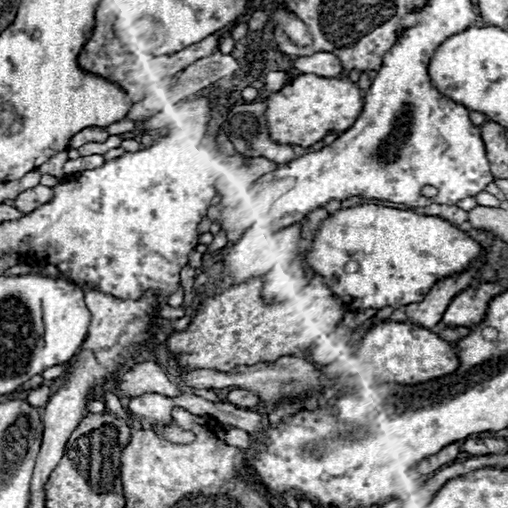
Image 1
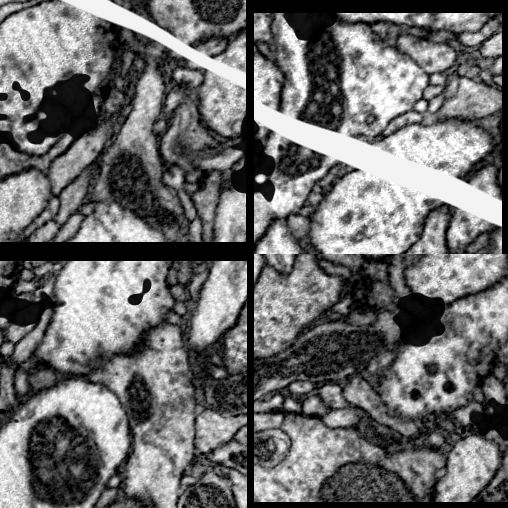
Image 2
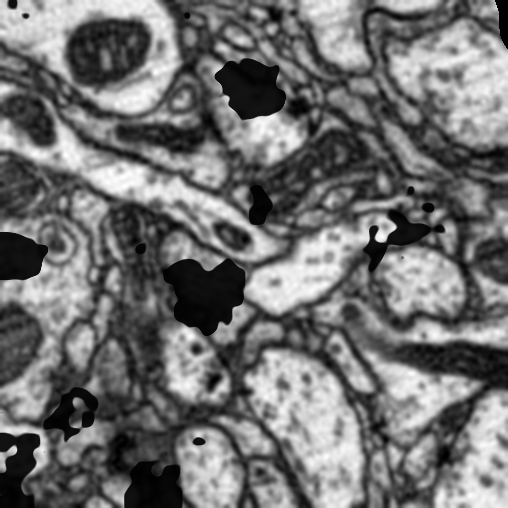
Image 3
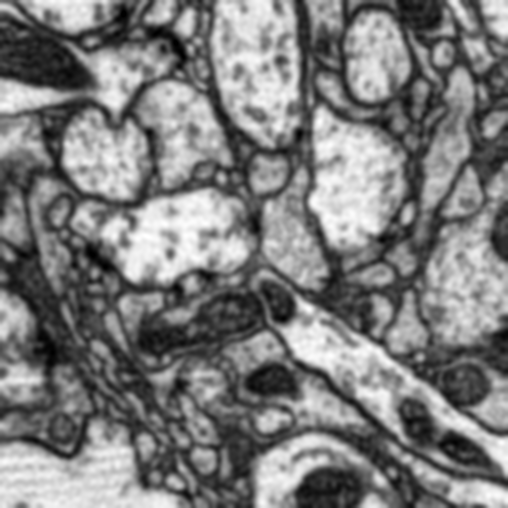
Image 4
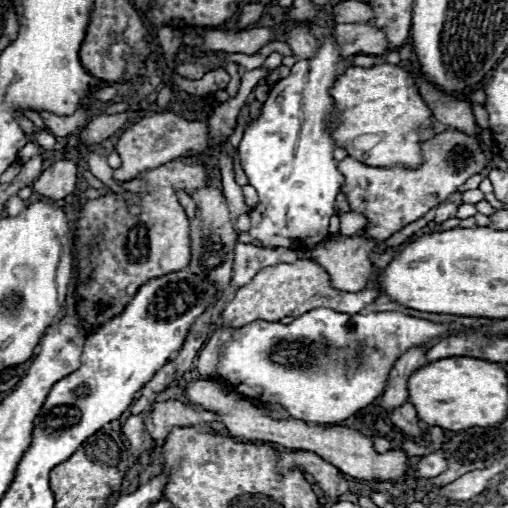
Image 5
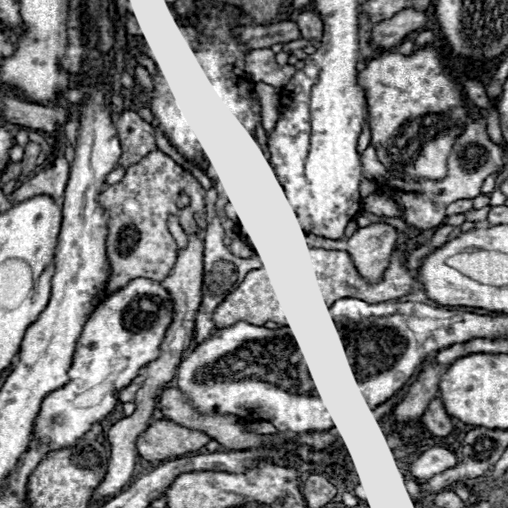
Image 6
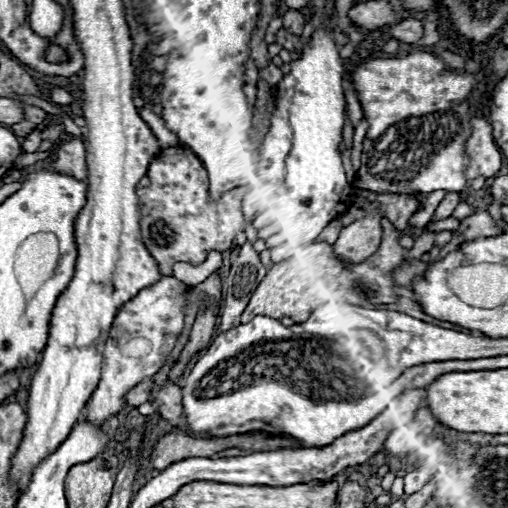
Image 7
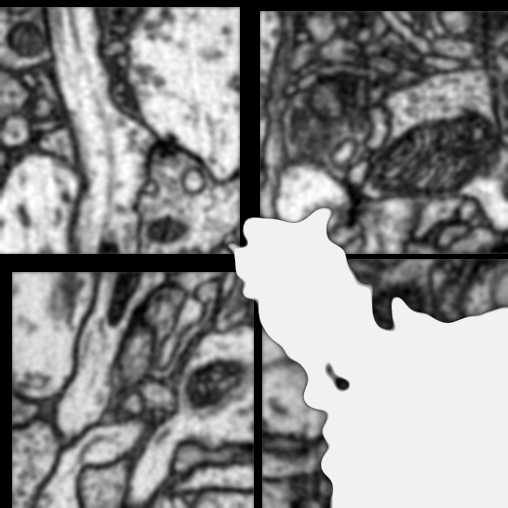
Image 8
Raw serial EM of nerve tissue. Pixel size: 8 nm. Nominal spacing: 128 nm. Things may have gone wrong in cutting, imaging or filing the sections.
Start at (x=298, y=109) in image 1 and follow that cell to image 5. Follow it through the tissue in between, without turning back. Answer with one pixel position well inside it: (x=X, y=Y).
(x=382, y=100)

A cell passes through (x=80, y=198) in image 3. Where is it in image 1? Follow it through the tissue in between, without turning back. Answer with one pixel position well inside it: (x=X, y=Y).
(x=147, y=377)

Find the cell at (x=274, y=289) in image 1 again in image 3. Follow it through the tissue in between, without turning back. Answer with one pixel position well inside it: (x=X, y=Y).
(x=319, y=262)

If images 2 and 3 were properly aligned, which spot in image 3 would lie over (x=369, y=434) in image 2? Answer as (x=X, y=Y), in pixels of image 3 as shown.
(x=62, y=346)

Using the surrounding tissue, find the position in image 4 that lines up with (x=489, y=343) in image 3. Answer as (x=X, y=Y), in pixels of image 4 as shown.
(x=57, y=91)

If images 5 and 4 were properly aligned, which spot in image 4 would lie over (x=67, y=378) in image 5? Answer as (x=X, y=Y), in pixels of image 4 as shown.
(x=396, y=426)

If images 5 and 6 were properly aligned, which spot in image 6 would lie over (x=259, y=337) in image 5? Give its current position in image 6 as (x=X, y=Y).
(x=243, y=344)

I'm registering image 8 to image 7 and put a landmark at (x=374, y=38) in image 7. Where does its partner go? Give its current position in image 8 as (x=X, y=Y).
(x=392, y=53)

